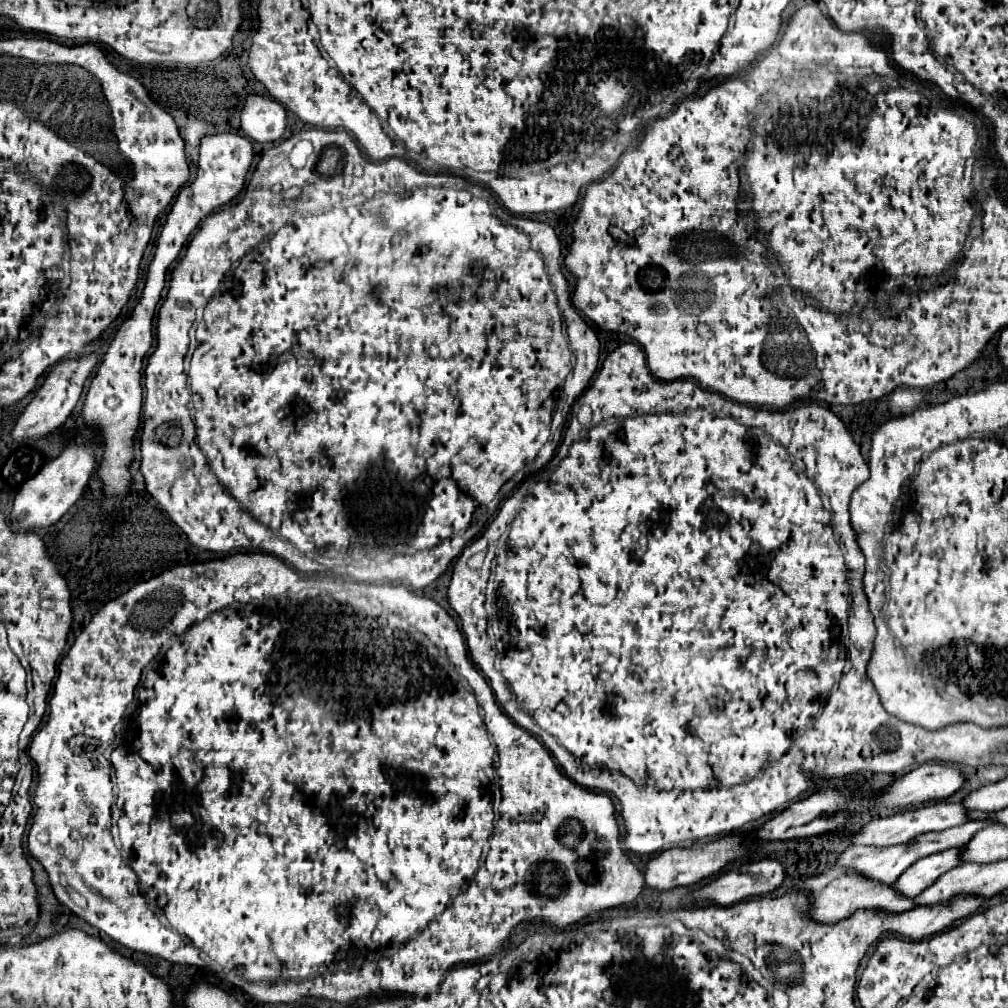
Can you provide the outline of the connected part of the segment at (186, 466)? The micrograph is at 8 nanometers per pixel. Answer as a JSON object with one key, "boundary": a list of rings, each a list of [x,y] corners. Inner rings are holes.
{"boundary":[[[313,127],[313,128],[310,128],[310,129],[308,129],[308,130],[305,130],[305,131],[300,131],[300,132],[298,132],[298,133],[296,133],[296,134],[294,134],[294,135],[292,135],[292,136],[291,136],[291,137],[290,137],[290,138],[288,138],[288,139],[286,139],[286,140],[284,140],[284,141],[282,141],[282,143],[278,143],[278,145],[276,145],[276,147],[274,147],[274,149],[270,149],[270,151],[266,151],[266,153],[264,153],[264,157],[262,157],[262,161],[260,161],[260,165],[258,165],[258,169],[256,169],[256,171],[254,171],[254,177],[252,177],[252,181],[250,181],[250,185],[248,185],[248,189],[246,189],[246,193],[244,193],[244,197],[242,197],[242,201],[240,201],[240,203],[236,203],[236,205],[230,205],[230,207],[226,207],[226,209],[222,209],[222,211],[216,211],[216,213],[212,213],[212,215],[208,215],[208,217],[206,217],[206,221],[204,221],[204,225],[202,225],[202,227],[200,227],[200,231],[198,231],[198,233],[196,233],[196,235],[194,235],[194,239],[192,239],[192,241],[190,241],[190,245],[188,245],[188,249],[186,249],[186,255],[184,255],[184,259],[182,259],[182,261],[180,261],[180,265],[178,265],[178,267],[176,267],[176,269],[174,269],[174,273],[172,273],[172,281],[170,281],[170,289],[168,289],[168,297],[166,297],[166,301],[164,301],[164,303],[162,303],[162,307],[160,307],[160,315],[158,315],[158,329],[156,329],[156,339],[158,339],[158,347],[156,347],[156,351],[154,351],[154,353],[152,353],[152,355],[150,355],[150,359],[148,359],[148,367],[146,367],[146,371],[144,371],[144,387],[146,387],[146,391],[148,391],[148,395],[146,395],[146,401],[144,401],[144,407],[142,407],[142,437],[140,437],[140,451],[142,451],[142,467],[140,467],[140,471],[142,471],[142,475],[144,475],[144,481],[146,481],[146,489],[148,489],[148,493],[150,493],[150,495],[152,495],[152,497],[154,497],[154,499],[156,499],[156,501],[158,501],[158,503],[160,503],[160,505],[162,505],[162,509],[164,509],[164,511],[166,511],[166,513],[168,513],[168,515],[170,515],[170,519],[172,519],[172,521],[174,521],[174,523],[176,523],[176,525],[178,525],[178,527],[180,527],[180,529],[182,529],[182,531],[184,531],[184,533],[186,533],[186,537],[188,537],[188,539],[190,539],[190,543],[192,543],[192,545],[196,545],[196,547],[198,547],[198,549],[202,549],[202,551],[212,551],[212,553],[236,553],[236,551],[264,551],[264,553],[270,553],[270,555],[276,555],[276,557],[280,557],[280,559],[282,559],[282,561],[286,561],[286,563],[290,563],[290,565],[292,565],[292,567],[294,567],[294,569],[296,569],[296,571],[300,571],[300,573],[334,573],[334,575],[348,575],[348,577],[352,577],[352,579],[354,579],[354,581],[364,581],[364,583],[382,583],[382,581],[384,581],[384,579],[386,579],[386,581],[392,581],[392,583],[394,583],[394,581],[400,581],[400,583],[406,583],[406,585],[408,585],[408,587],[410,587],[410,589],[424,589],[424,587],[426,587],[426,585],[430,585],[430,583],[432,583],[432,581],[434,581],[434,579],[438,579],[438,577],[440,577],[440,575],[442,575],[442,573],[444,573],[444,571],[446,571],[446,567],[448,567],[448,565],[450,565],[450,563],[452,563],[452,559],[454,559],[454,557],[458,557],[458,555],[460,555],[460,553],[462,553],[462,549],[464,549],[464,547],[466,547],[466,545],[468,545],[468,543],[470,543],[470,541],[472,541],[472,539],[474,539],[474,537],[476,537],[476,535],[478,535],[478,533],[480,533],[480,529],[476,529],[476,527],[472,527],[472,523],[476,523],[476,519],[482,519],[482,515],[484,515],[484,511],[486,511],[486,505],[488,505],[488,503],[490,503],[490,502],[491,502],[491,501],[493,501],[493,500],[494,500],[494,498],[495,498],[495,497],[496,497],[496,496],[497,496],[497,495],[498,495],[498,493],[499,493],[499,491],[500,491],[500,489],[501,489],[501,488],[502,488],[502,486],[503,486],[503,485],[504,485],[504,484],[505,484],[505,483],[506,483],[506,482],[508,482],[508,481],[509,481],[509,480],[510,480],[510,479],[512,479],[512,478],[513,478],[513,477],[514,477],[514,476],[515,476],[515,475],[516,475],[516,474],[517,474],[517,473],[519,473],[519,472],[520,472],[520,471],[522,471],[522,470],[523,470],[523,468],[525,468],[525,467],[528,467],[528,466],[529,466],[529,470],[533,470],[533,471],[529,471],[529,475],[534,475],[534,473],[536,473],[536,471],[540,471],[540,469],[542,469],[542,467],[544,467],[544,465],[546,465],[546,463],[548,463],[548,461],[550,461],[550,460],[551,460],[551,459],[552,459],[552,457],[553,457],[553,456],[554,456],[554,453],[555,453],[555,452],[556,452],[556,449],[557,449],[557,448],[558,448],[558,445],[560,445],[560,443],[559,443],[559,442],[560,442],[560,441],[561,441],[561,439],[562,439],[562,438],[561,438],[561,437],[562,437],[562,435],[563,435],[563,430],[562,430],[562,428],[563,428],[563,427],[564,427],[564,424],[565,424],[565,421],[566,421],[566,420],[567,420],[567,416],[568,416],[568,414],[569,414],[569,412],[570,412],[570,410],[571,410],[571,407],[572,407],[572,406],[571,406],[571,405],[573,405],[573,403],[574,403],[574,402],[575,402],[575,401],[576,401],[576,399],[577,399],[577,398],[576,398],[576,397],[578,397],[578,395],[582,395],[582,391],[584,391],[584,389],[586,389],[586,385],[588,385],[588,383],[590,383],[590,377],[592,377],[592,375],[594,375],[594,371],[596,371],[596,367],[598,367],[598,353],[600,353],[600,343],[598,343],[598,337],[596,337],[596,333],[594,333],[594,331],[592,331],[592,329],[590,329],[590,325],[588,325],[588,323],[586,323],[586,321],[584,321],[584,319],[582,319],[582,317],[580,317],[580,315],[578,315],[578,313],[576,313],[576,309],[574,309],[574,307],[572,307],[572,303],[570,303],[570,295],[568,295],[568,281],[566,281],[566,277],[564,277],[564,275],[562,275],[562,263],[560,263],[560,257],[562,257],[562,245],[560,245],[560,241],[558,241],[558,237],[556,237],[556,233],[554,233],[554,229],[552,229],[552,227],[550,227],[550,225],[548,225],[548,224],[546,224],[546,223],[543,223],[543,222],[540,222],[540,221],[537,221],[537,220],[534,220],[534,219],[530,219],[530,218],[521,218],[521,219],[516,219],[516,217],[514,217],[514,215],[510,215],[510,213],[508,213],[508,211],[506,211],[506,209],[504,209],[504,207],[502,207],[502,205],[500,205],[500,203],[498,203],[498,199],[496,199],[496,197],[494,197],[494,195],[492,195],[492,193],[490,193],[490,191],[488,191],[488,189],[482,189],[482,187],[481,187],[481,186],[480,186],[480,185],[478,185],[478,184],[474,184],[474,183],[471,183],[471,182],[469,182],[469,181],[467,181],[467,180],[466,180],[466,179],[462,179],[462,177],[458,177],[458,176],[454,176],[454,175],[446,175],[446,174],[439,174],[439,175],[431,175],[431,174],[427,174],[427,173],[424,173],[424,172],[420,172],[420,171],[418,171],[418,170],[417,170],[417,169],[415,169],[415,168],[414,168],[414,167],[413,167],[413,166],[412,166],[412,165],[410,165],[410,164],[409,164],[409,163],[408,163],[408,162],[407,162],[407,161],[402,161],[402,159],[386,159],[386,161],[370,161],[370,159],[366,159],[366,157],[362,157],[362,151],[360,151],[360,149],[358,149],[358,147],[356,147],[356,145],[354,145],[354,141],[352,141],[352,137],[350,137],[350,135],[348,135],[348,133],[346,133],[346,131],[327,131],[327,130],[326,130],[326,129],[321,129],[321,128],[315,128],[315,127]],[[292,137],[300,137],[300,141],[302,141],[302,139],[310,139],[310,143],[312,143],[312,145],[314,145],[314,153],[312,153],[312,155],[310,155],[310,159],[308,159],[308,163],[306,163],[306,165],[304,165],[304,167],[302,167],[302,169],[296,169],[296,167],[294,167],[294,165],[292,165],[292,163],[290,163],[290,151],[292,151],[292,149],[294,149],[294,145],[296,145],[296,141],[292,141]],[[356,165],[360,165],[360,167],[362,167],[362,175],[360,175],[360,177],[356,177],[356,175],[354,175],[354,167],[356,167]],[[290,187],[298,187],[298,189],[300,189],[300,195],[298,195],[298,197],[292,197],[292,199],[288,199],[288,201],[286,201],[286,199],[284,199],[284,191],[288,191],[288,189],[290,189]],[[332,207],[342,207],[342,209],[348,209],[348,207],[358,207],[358,209],[360,209],[360,211],[332,211]]]}

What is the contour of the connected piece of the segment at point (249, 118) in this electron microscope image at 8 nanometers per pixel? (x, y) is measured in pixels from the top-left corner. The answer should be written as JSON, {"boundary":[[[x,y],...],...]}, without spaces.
{"boundary":[[[250,95],[242,109],[242,129],[248,139],[258,143],[278,141],[286,129],[286,109],[272,99]]]}

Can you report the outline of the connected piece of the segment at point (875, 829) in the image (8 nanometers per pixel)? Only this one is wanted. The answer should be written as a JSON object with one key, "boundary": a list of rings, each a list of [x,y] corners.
{"boundary":[[[938,801],[938,803],[928,803],[924,807],[912,809],[912,811],[904,811],[904,813],[896,813],[892,817],[884,817],[884,819],[872,819],[868,825],[864,825],[850,841],[852,845],[872,845],[872,847],[892,847],[892,845],[902,845],[912,841],[916,835],[922,833],[930,833],[930,831],[944,831],[956,825],[966,823],[966,809],[960,803],[946,803],[946,801]]]}

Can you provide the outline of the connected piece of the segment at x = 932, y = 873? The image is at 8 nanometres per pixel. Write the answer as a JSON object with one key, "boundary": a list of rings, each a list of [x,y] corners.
{"boundary":[[[948,849],[936,855],[928,855],[924,859],[918,859],[912,867],[908,867],[908,871],[904,871],[900,879],[896,879],[892,889],[898,891],[898,895],[902,897],[912,899],[920,891],[924,891],[924,887],[934,883],[940,875],[944,875],[956,865],[960,865],[960,849]]]}

